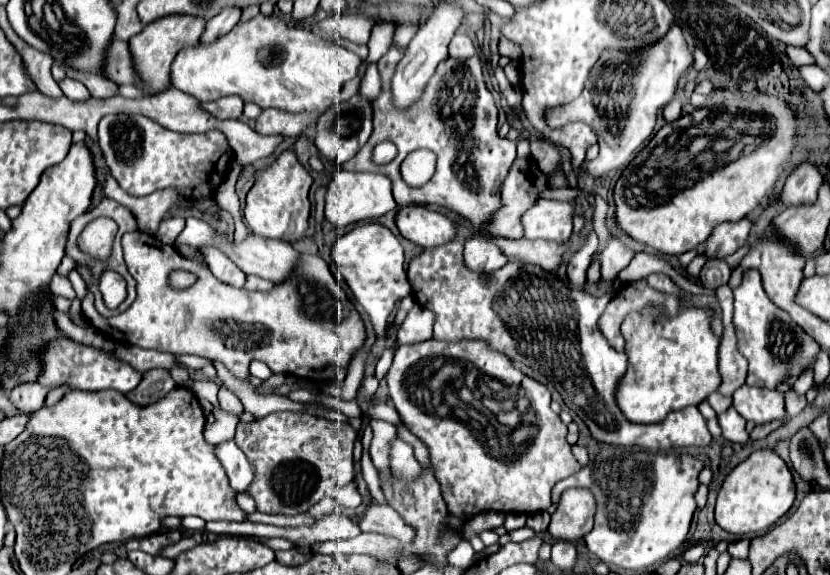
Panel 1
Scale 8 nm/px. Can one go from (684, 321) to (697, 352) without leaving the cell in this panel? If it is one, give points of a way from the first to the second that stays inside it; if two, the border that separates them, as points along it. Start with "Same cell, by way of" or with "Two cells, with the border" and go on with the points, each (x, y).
Same cell, by way of (689, 337)

